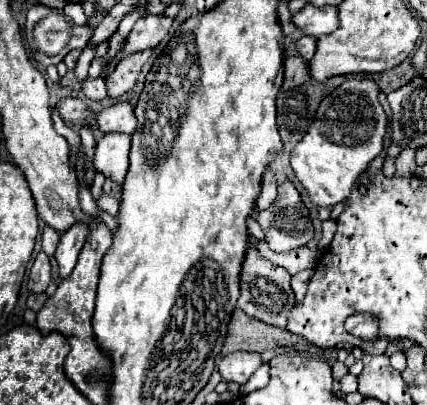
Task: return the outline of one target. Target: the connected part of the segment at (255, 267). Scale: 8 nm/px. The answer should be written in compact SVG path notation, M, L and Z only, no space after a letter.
M249 248L245 262L243 262L243 272L241 272L241 296L237 300L237 308L241 308L247 316L261 320L271 326L285 328L289 312L295 304L295 296L291 290L291 274L273 262L265 260L257 248Z

